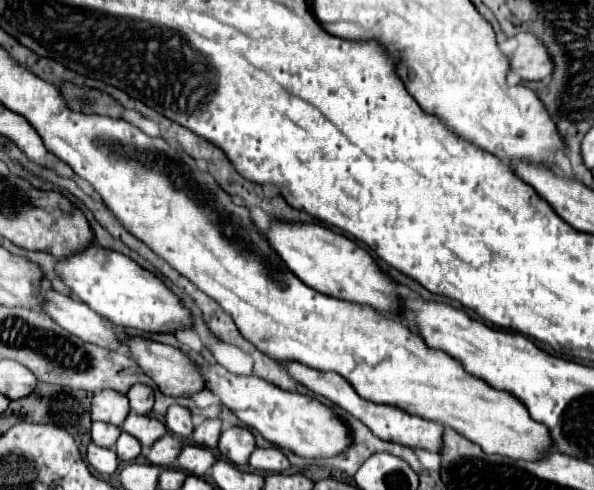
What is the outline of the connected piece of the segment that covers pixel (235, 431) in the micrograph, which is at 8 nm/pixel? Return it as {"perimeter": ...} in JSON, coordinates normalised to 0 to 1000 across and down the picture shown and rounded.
{"perimeter":[[[391,869],[380,873],[370,886],[370,902],[367,902],[367,918],[377,935],[384,935],[391,947],[397,951],[411,951],[424,927],[424,918],[431,914],[428,906],[428,890],[418,873],[411,869]]]}

